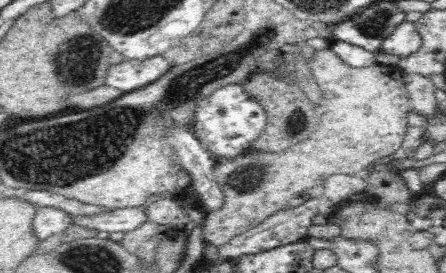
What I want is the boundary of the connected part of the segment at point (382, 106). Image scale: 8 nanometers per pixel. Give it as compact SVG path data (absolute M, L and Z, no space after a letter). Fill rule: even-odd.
M331 48L317 50L307 65L310 66L313 77L317 80L321 90L327 95L327 99L324 99L327 105L322 108L321 122L317 130L291 151L286 149L277 152L252 150L231 159L218 160L214 165L214 174L223 192L223 205L215 211L203 211L200 233L203 243L220 248L233 237L245 233L270 215L283 210L291 198L297 197L325 178L335 174L355 176L373 163L396 154L402 146L412 103L400 70L386 69L377 63L371 64L371 67L361 67L361 69L349 67Z

